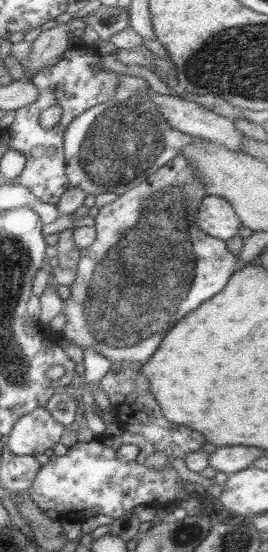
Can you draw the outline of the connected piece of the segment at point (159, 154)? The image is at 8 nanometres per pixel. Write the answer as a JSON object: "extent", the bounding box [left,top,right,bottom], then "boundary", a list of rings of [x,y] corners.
{"extent":[64,95,192,196],"boundary":[[[135,95],[125,103],[113,100],[100,102],[79,113],[64,130],[64,174],[68,187],[79,188],[86,195],[113,193],[119,196],[177,157],[180,150],[190,142],[192,136],[169,126],[151,101],[143,101]]]}

